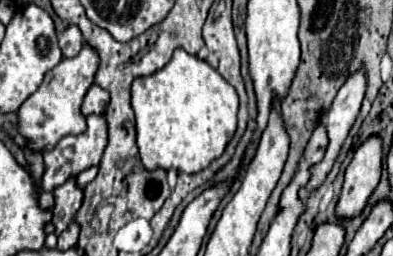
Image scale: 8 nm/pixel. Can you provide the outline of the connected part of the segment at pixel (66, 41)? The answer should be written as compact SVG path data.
M76 25L66 27L66 31L60 35L60 49L62 49L64 57L76 57L80 53L82 45L84 45L84 39Z

